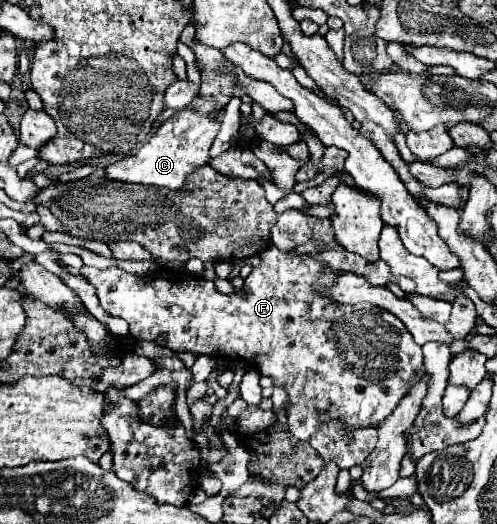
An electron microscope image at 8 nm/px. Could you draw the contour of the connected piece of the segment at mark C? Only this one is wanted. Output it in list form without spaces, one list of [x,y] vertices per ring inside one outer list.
[[[192,108],[178,110],[134,154],[130,154],[124,160],[118,160],[114,164],[108,164],[104,170],[104,176],[112,182],[128,182],[128,184],[162,186],[162,188],[170,188],[170,190],[180,190],[190,172],[208,164],[210,146],[220,130],[222,114],[224,114],[224,110],[220,110],[216,114],[216,118],[206,118],[206,116],[198,116],[198,112],[194,112]]]

